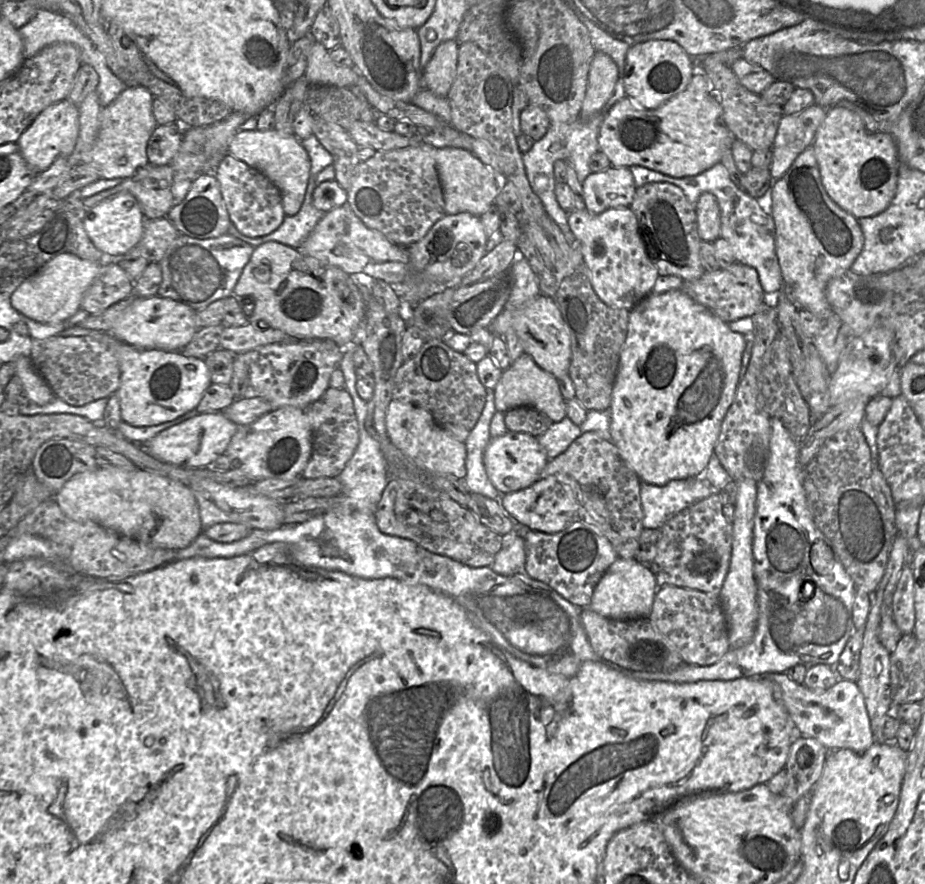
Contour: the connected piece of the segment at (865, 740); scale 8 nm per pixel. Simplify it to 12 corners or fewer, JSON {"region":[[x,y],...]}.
{"region":[[786,673],[772,682],[802,736],[828,750],[876,742],[864,696],[840,680],[811,690]]}

